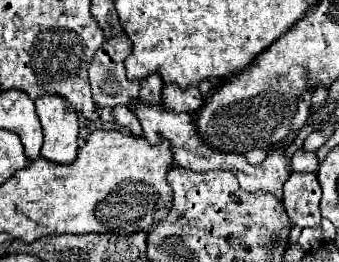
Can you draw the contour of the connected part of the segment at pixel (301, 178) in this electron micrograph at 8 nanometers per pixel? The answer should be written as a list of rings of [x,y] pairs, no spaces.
[[[291,173],[283,187],[283,205],[293,225],[317,227],[321,187],[315,173]]]

